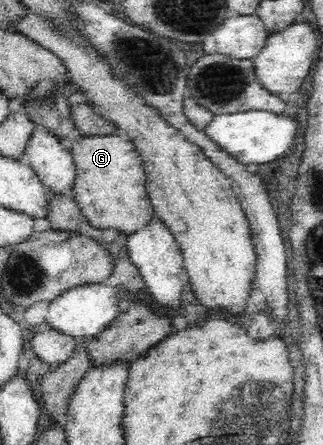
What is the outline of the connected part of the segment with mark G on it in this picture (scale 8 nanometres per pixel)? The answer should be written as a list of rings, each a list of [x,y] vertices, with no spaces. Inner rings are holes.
[[[72,104],[70,109],[68,114],[73,118],[74,128],[81,134],[71,149],[75,163],[73,198],[81,212],[98,229],[113,229],[128,235],[143,228],[155,216],[146,191],[143,159],[130,140],[113,123],[95,113],[91,105]]]

